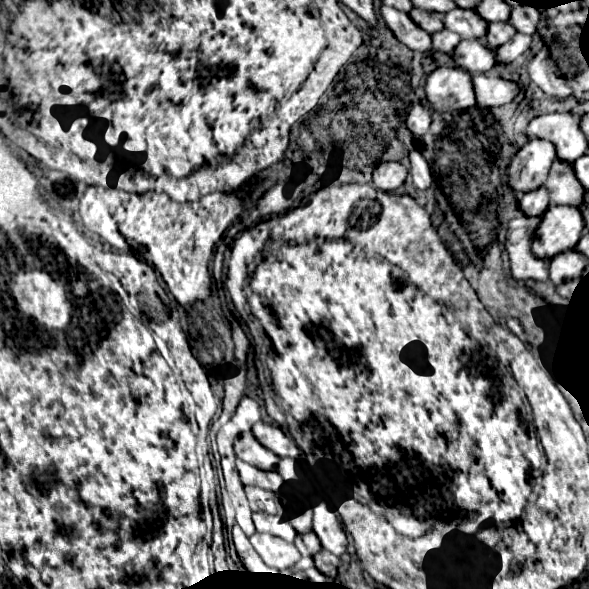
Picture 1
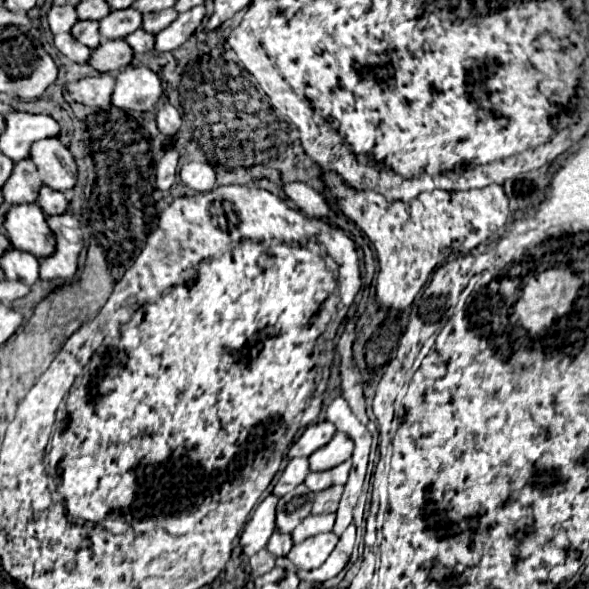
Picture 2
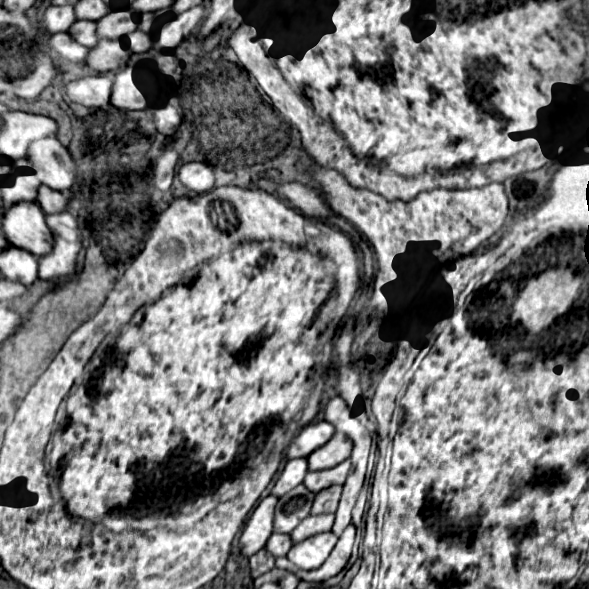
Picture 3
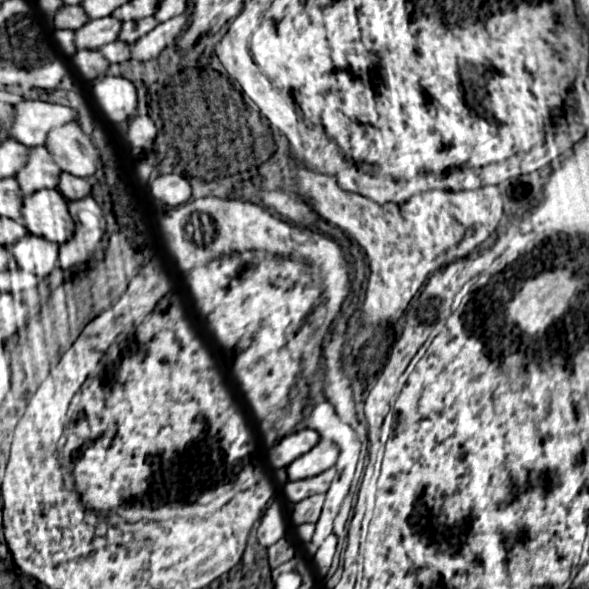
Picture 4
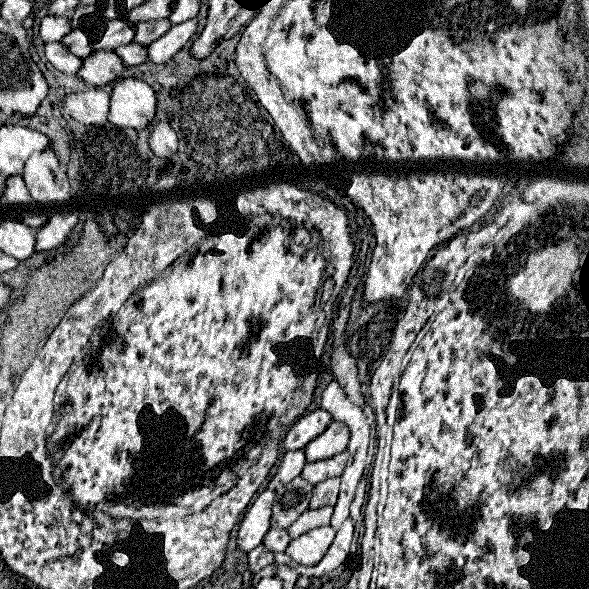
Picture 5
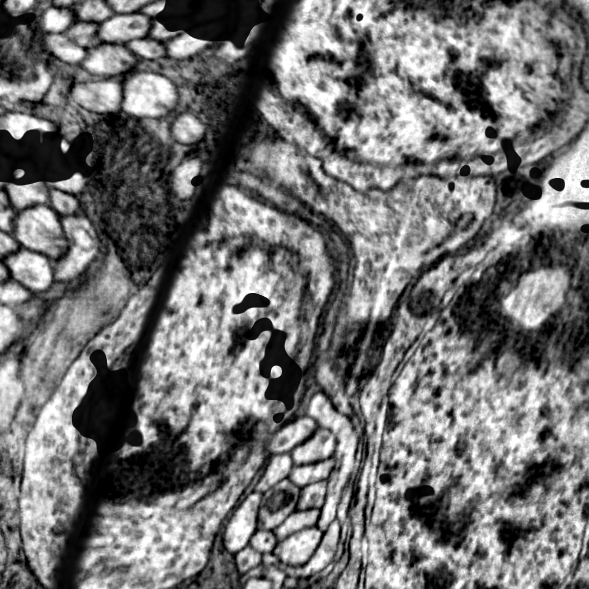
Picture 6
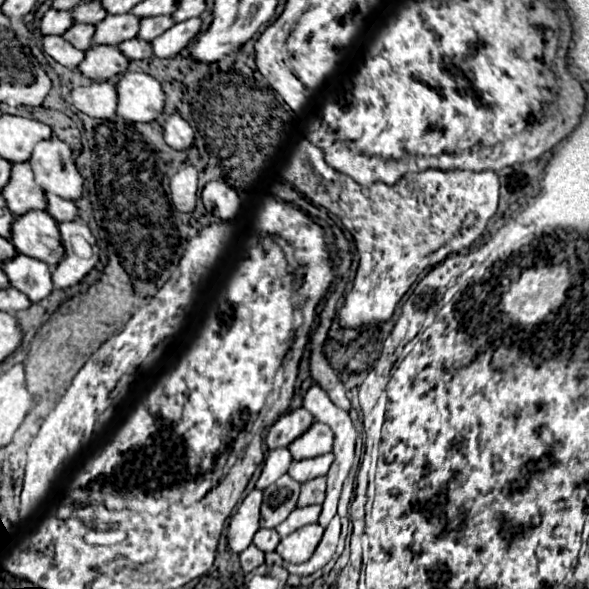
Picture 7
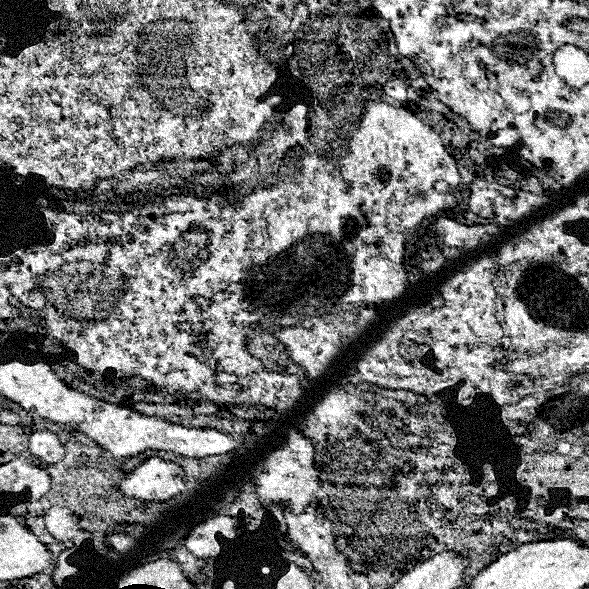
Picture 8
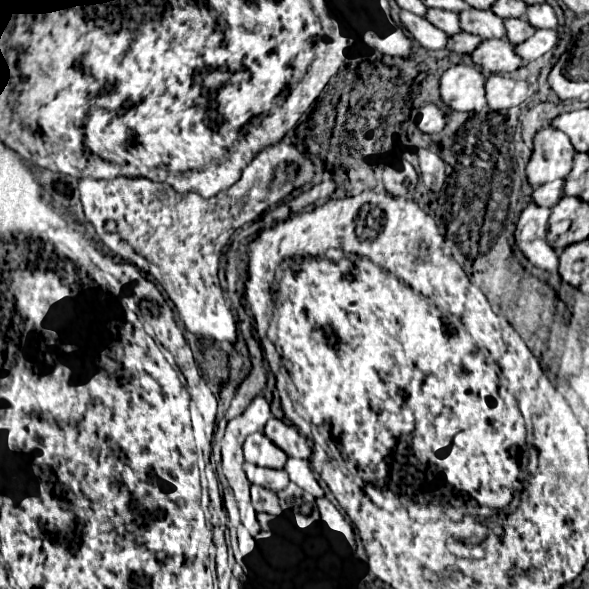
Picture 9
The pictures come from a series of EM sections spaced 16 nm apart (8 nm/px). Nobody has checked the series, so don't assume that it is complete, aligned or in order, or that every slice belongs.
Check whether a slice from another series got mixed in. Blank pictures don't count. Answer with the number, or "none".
8

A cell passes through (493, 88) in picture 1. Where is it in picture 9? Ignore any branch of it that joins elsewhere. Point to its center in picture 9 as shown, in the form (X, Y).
(503, 93)

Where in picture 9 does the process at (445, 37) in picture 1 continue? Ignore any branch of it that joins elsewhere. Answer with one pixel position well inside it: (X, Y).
(465, 43)

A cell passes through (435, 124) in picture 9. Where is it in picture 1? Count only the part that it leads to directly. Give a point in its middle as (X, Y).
(418, 119)

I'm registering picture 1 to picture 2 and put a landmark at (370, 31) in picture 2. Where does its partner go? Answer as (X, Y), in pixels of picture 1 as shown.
(218, 31)

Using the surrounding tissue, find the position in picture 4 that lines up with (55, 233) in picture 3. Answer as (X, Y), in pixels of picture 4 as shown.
(78, 221)

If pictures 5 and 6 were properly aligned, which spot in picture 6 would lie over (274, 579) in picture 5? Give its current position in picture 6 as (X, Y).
(262, 580)

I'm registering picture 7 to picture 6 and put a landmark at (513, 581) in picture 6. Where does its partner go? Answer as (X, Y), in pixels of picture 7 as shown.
(513, 578)

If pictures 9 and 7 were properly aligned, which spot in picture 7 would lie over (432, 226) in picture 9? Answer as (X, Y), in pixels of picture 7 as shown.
(189, 250)

